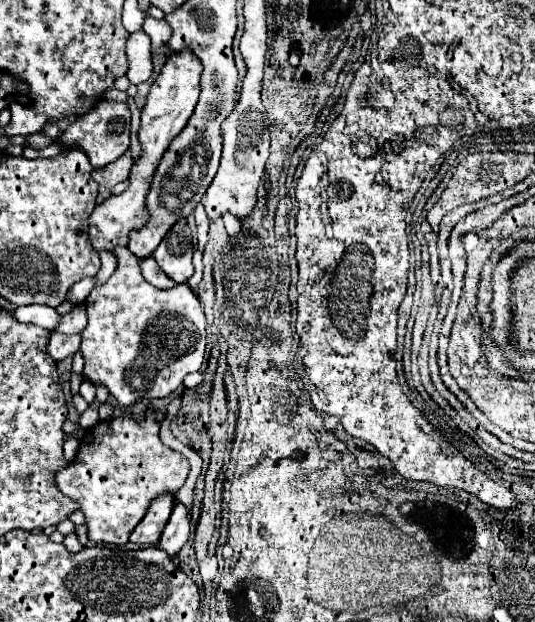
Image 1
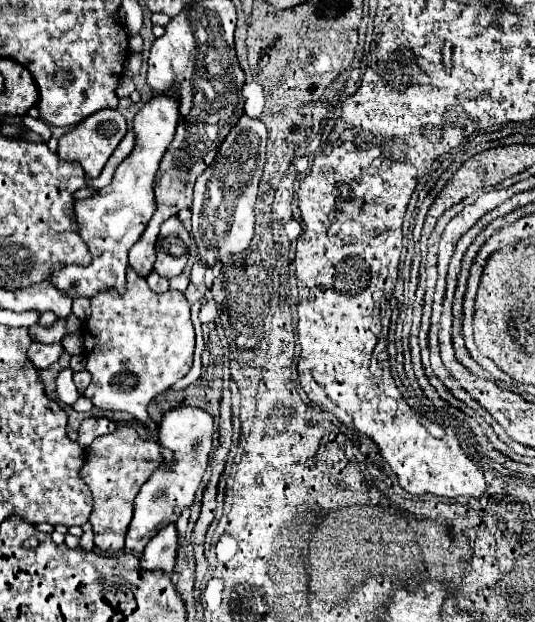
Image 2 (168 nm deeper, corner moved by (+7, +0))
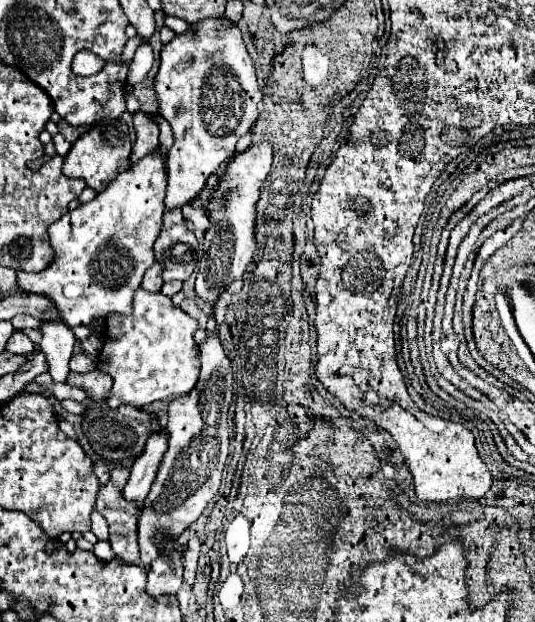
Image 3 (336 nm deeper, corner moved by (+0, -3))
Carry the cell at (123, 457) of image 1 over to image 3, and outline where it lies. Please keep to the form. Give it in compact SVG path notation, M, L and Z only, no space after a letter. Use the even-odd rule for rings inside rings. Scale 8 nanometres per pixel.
M114 468L106 486L100 488L96 510L110 524L110 546L114 554L126 564L140 564L138 550L138 522L136 522L136 506L122 498L122 488L128 480L130 472L126 468Z

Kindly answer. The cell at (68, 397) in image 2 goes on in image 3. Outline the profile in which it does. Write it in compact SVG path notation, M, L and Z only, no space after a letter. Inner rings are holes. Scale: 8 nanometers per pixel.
M58 320L42 322L40 332L42 332L42 340L38 348L44 352L48 360L48 374L52 376L54 382L64 382L70 372L68 362L70 362L72 348L76 342L74 332Z

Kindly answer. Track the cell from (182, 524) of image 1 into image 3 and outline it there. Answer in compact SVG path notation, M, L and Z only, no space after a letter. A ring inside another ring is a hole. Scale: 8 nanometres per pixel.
M182 556L156 558L148 570L146 592L152 598L160 596L176 596L182 584Z

